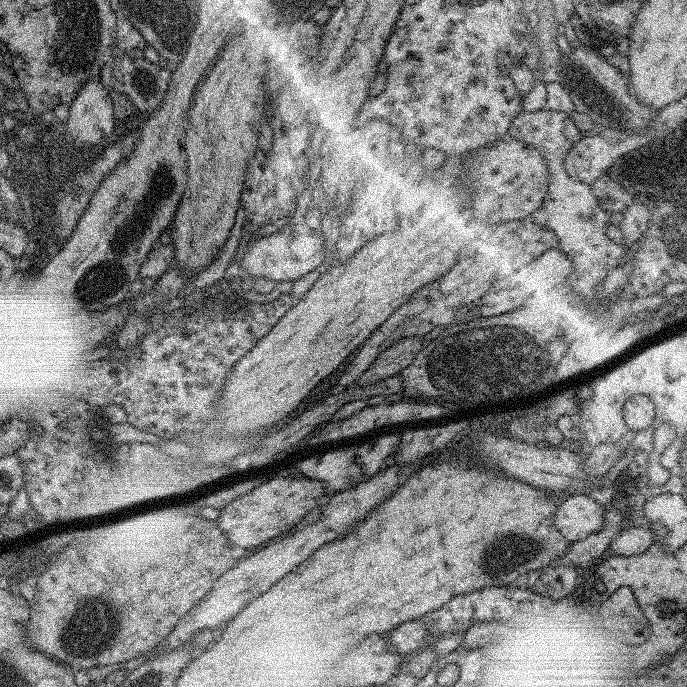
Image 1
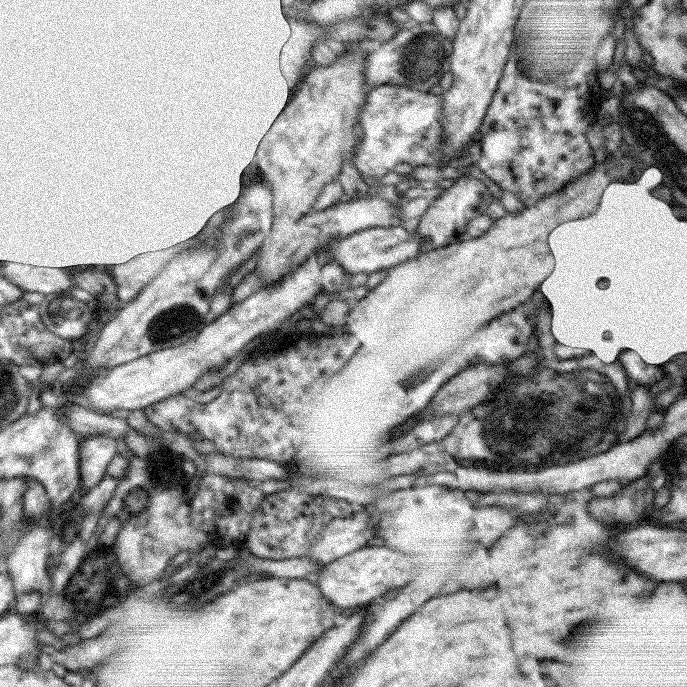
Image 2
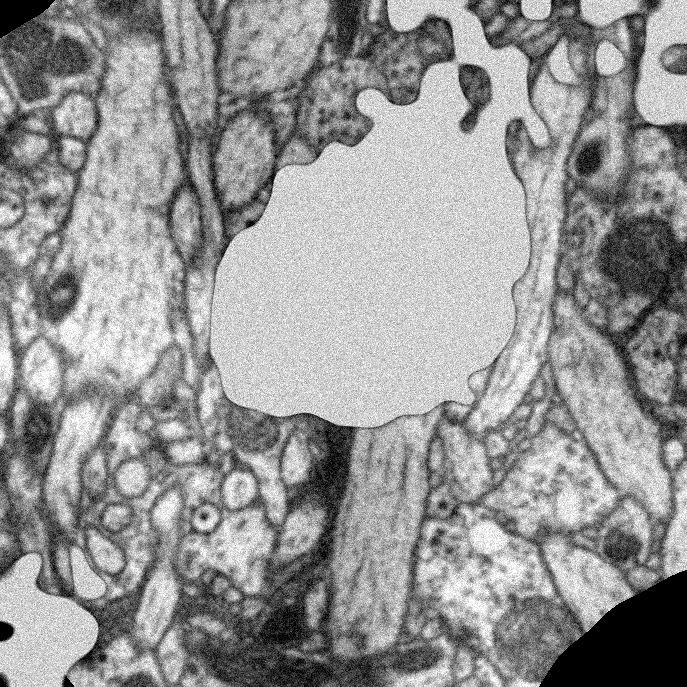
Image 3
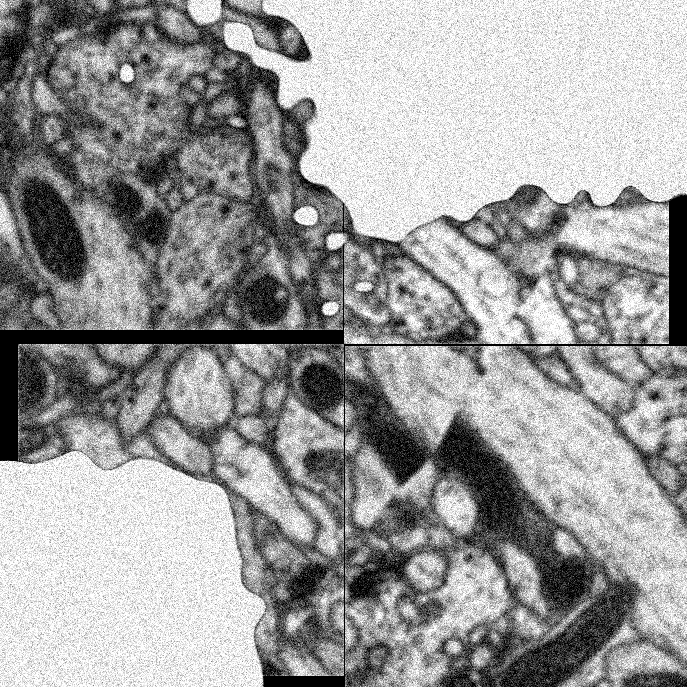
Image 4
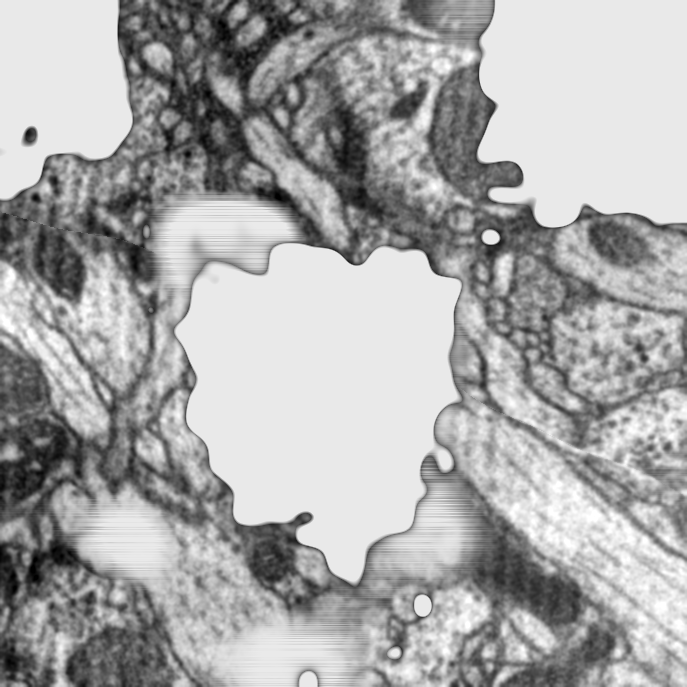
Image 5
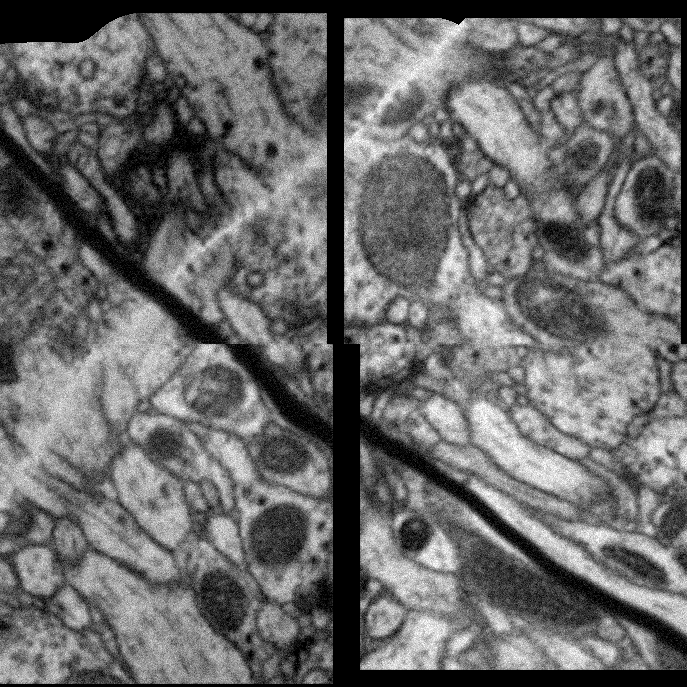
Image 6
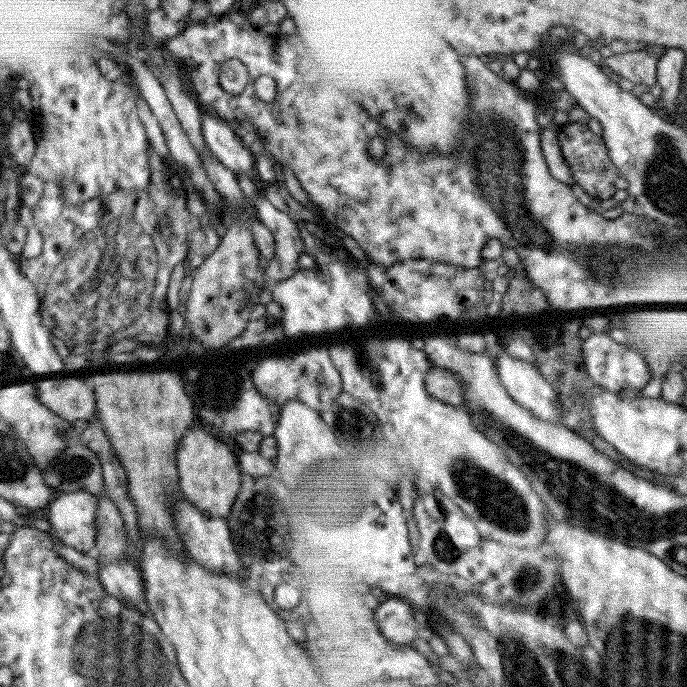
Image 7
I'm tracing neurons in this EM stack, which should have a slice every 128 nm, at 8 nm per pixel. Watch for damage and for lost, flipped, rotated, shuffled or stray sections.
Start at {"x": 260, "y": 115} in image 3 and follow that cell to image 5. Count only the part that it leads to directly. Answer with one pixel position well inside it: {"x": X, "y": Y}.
{"x": 199, "y": 452}

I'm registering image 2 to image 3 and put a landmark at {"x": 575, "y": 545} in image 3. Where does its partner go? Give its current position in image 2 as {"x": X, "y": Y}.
{"x": 458, "y": 83}

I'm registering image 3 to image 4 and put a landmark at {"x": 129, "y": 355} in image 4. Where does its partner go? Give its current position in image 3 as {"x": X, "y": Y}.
{"x": 222, "y": 94}

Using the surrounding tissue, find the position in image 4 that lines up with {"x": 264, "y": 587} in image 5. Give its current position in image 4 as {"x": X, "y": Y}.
{"x": 261, "y": 554}

